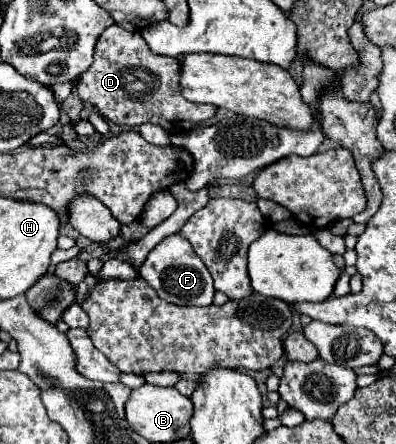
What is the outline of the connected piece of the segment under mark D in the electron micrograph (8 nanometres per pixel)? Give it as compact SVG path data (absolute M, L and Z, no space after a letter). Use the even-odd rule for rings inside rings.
M112 25L104 29L100 39L96 41L94 63L84 75L78 77L76 93L82 101L94 105L104 119L116 125L138 127L144 123L154 123L170 133L182 133L214 117L216 107L184 99L178 83L178 77L182 73L180 67L182 65L176 57L152 53L140 33ZM166 107L170 107L170 113L166 111Z

